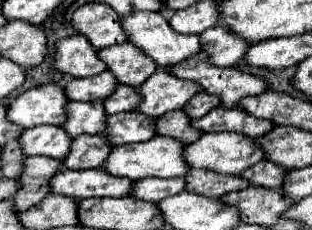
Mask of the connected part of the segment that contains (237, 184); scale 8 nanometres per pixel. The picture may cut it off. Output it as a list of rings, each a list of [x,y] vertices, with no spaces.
[[[190,169],[190,173],[186,173],[186,189],[208,197],[220,197],[230,191],[240,191],[248,187],[248,181],[240,181],[240,177],[236,175],[208,173],[208,169]]]

